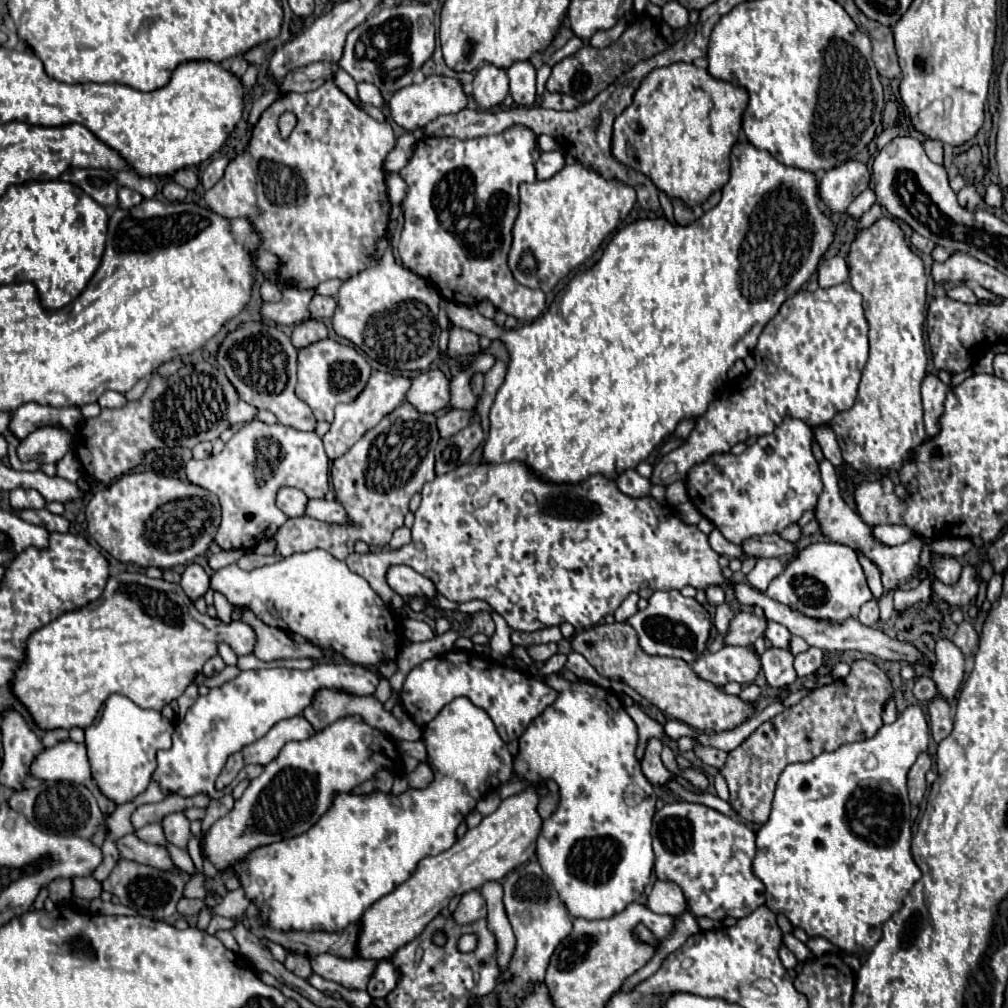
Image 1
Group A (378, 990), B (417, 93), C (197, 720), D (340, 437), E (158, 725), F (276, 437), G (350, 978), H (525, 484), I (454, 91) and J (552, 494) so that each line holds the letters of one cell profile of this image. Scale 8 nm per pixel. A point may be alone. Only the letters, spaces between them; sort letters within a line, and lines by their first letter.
A
B I
C
D
E
F
G
H J

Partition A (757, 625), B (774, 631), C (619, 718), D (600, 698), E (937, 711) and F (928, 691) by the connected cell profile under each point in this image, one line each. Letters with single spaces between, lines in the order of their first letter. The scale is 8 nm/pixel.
A
B
C D
E
F

